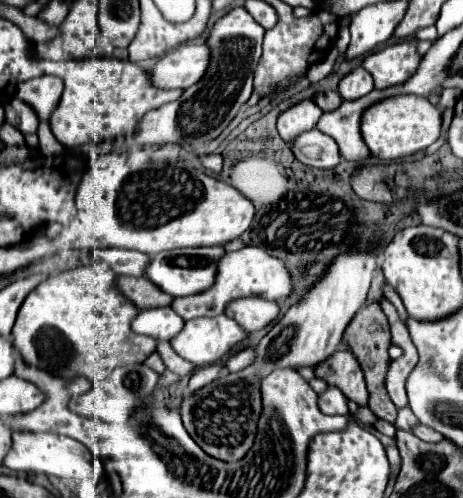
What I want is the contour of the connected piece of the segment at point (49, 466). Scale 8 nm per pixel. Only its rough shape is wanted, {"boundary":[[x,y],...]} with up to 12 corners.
{"boundary":[[12,436],[4,466],[84,480],[92,452],[68,436]]}

